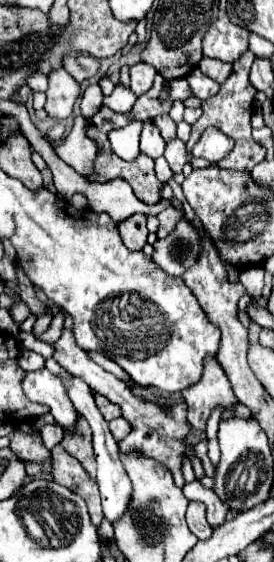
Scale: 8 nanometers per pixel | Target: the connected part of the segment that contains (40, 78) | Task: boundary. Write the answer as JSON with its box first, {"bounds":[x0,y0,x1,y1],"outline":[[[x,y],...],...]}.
{"bounds":[28,71,48,91],"outline":[[[36,71],[28,77],[28,85],[32,91],[46,91],[48,89],[48,77],[42,71]]]}

